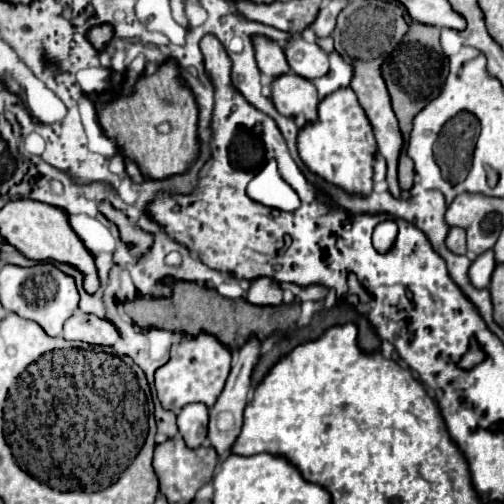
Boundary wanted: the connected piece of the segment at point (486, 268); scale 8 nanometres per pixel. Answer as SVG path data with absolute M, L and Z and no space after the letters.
M485 251L481 253L469 267L469 279L473 283L473 287L487 287L491 281L491 273L495 269L495 259L493 259L493 251Z

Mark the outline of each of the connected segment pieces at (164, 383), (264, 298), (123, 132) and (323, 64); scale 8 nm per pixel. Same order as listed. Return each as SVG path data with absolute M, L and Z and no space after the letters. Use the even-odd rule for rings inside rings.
M201 333L199 337L187 337L177 351L181 357L171 359L155 373L155 387L161 405L165 409L173 409L175 413L189 403L205 403L207 407L211 407L221 395L225 379L229 375L231 351L207 333Z
M261 277L251 283L245 299L249 299L249 303L261 303L261 307L279 307L283 303L283 291L273 279Z
M167 59L153 75L141 75L131 85L129 95L121 95L113 101L97 101L95 109L103 133L117 143L121 157L135 163L147 179L181 175L189 171L191 163L199 157L199 109L189 85L181 79L175 59ZM163 121L173 125L173 131L167 135L157 131L157 125Z
M291 37L283 49L289 67L305 79L317 79L329 71L327 53L317 43L309 43L303 37Z

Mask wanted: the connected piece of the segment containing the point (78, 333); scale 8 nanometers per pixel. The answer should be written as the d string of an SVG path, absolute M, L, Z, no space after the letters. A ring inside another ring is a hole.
M77 309L65 321L63 337L71 339L71 341L91 343L91 345L115 345L115 341L119 339L119 333L117 333L117 329L109 321L99 319L95 315L81 313Z

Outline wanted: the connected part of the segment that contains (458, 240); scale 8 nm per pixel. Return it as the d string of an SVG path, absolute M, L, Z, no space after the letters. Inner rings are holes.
M453 227L445 239L445 245L451 253L457 253L457 255L465 255L465 231L459 229L459 227Z

